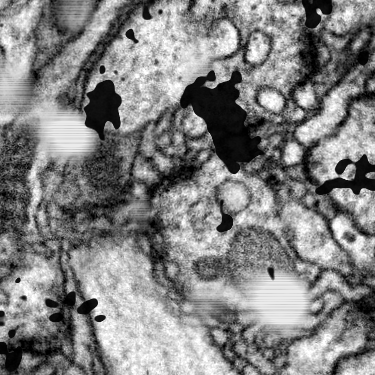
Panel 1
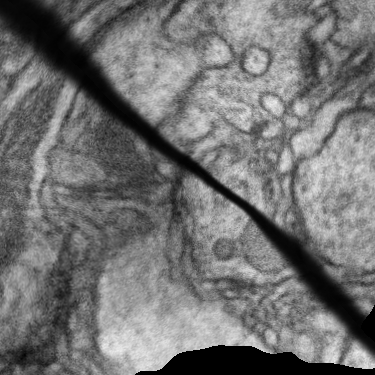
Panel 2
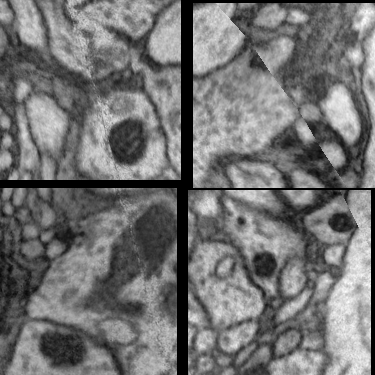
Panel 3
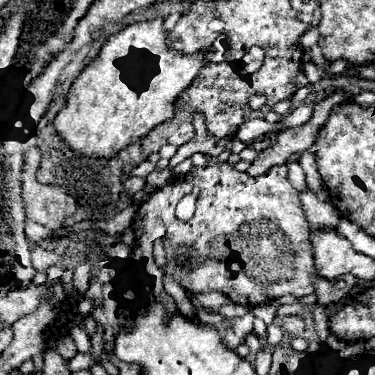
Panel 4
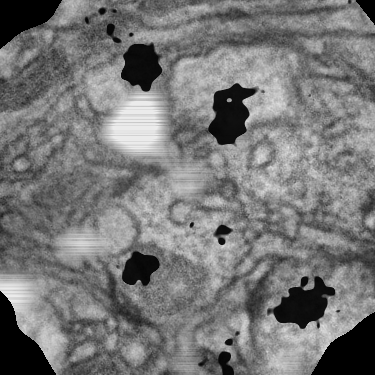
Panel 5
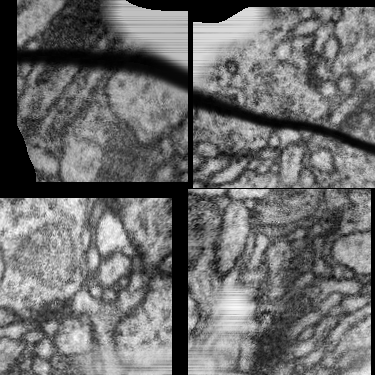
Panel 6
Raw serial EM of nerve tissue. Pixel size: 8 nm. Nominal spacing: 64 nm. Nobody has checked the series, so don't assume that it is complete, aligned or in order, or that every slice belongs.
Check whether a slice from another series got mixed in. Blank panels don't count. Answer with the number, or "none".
3

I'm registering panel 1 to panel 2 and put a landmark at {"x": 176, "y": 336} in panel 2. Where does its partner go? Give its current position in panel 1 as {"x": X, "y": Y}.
{"x": 163, "y": 353}

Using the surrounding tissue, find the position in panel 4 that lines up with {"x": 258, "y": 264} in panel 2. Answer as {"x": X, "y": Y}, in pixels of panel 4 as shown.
{"x": 252, "y": 276}

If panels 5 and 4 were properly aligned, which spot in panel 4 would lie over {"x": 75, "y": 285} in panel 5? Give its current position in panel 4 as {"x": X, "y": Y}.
{"x": 210, "y": 329}

